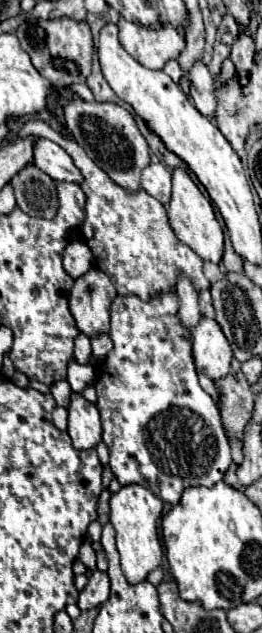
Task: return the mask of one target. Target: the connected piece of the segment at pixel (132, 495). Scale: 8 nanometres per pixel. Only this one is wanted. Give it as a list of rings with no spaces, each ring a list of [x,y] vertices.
[[[127,484],[121,486],[111,496],[111,524],[115,526],[117,550],[121,554],[121,568],[131,584],[137,584],[147,578],[151,570],[155,570],[163,560],[163,546],[157,534],[157,520],[163,514],[163,500],[155,496],[143,484]]]

